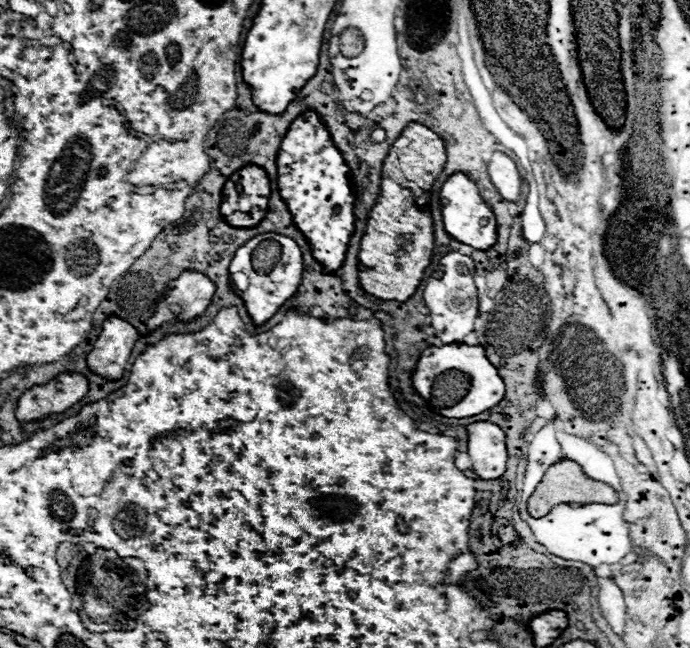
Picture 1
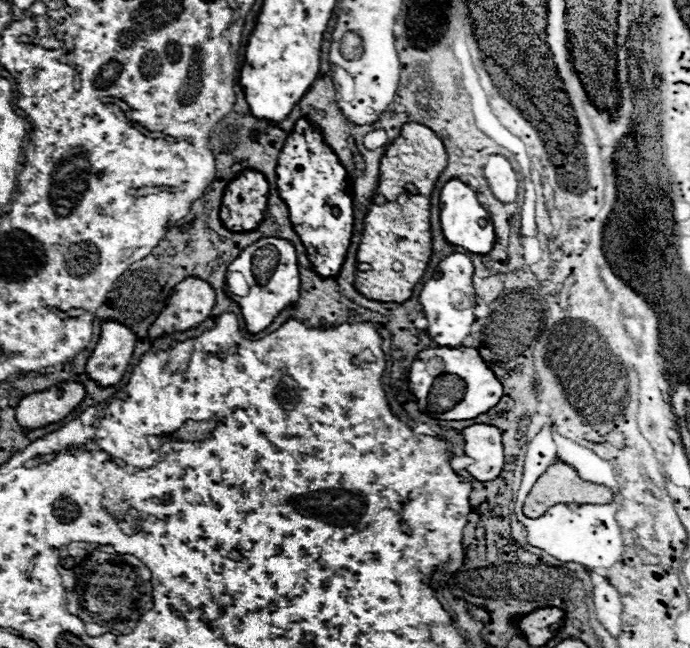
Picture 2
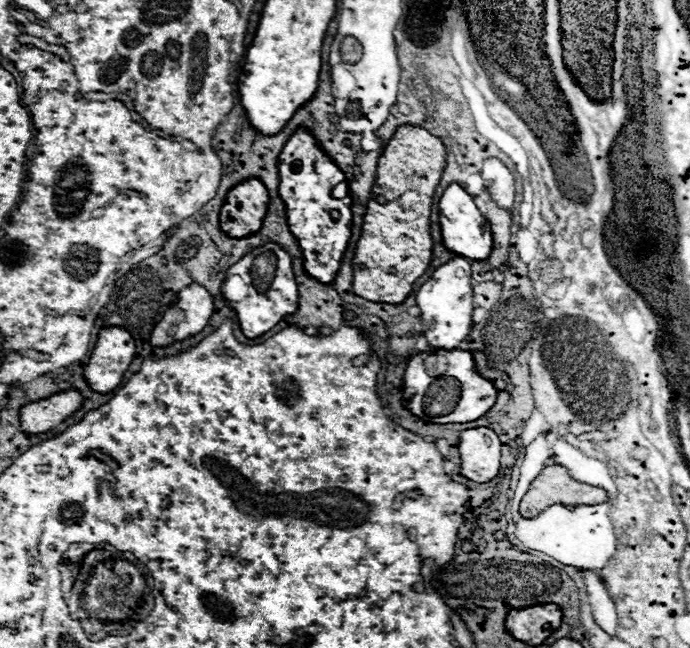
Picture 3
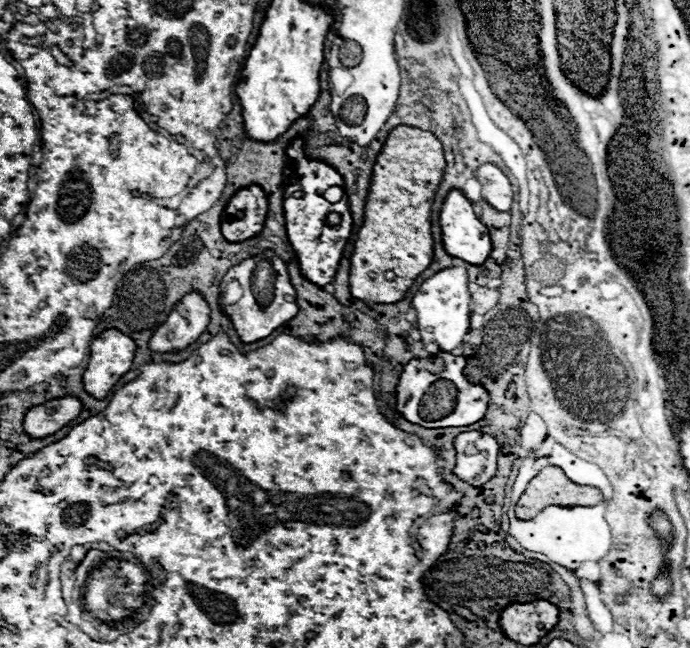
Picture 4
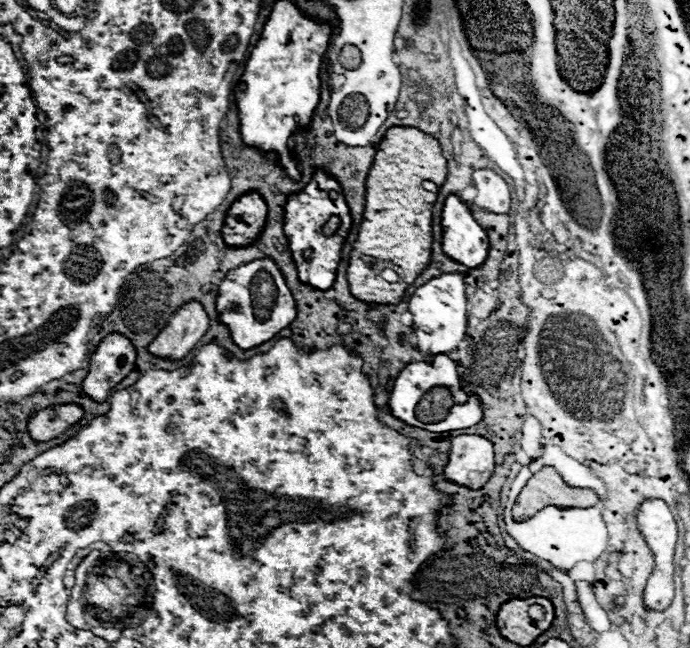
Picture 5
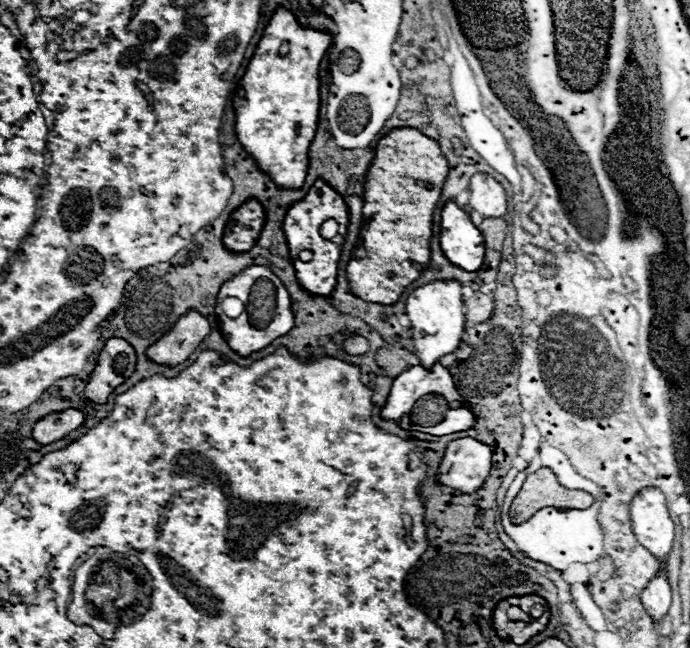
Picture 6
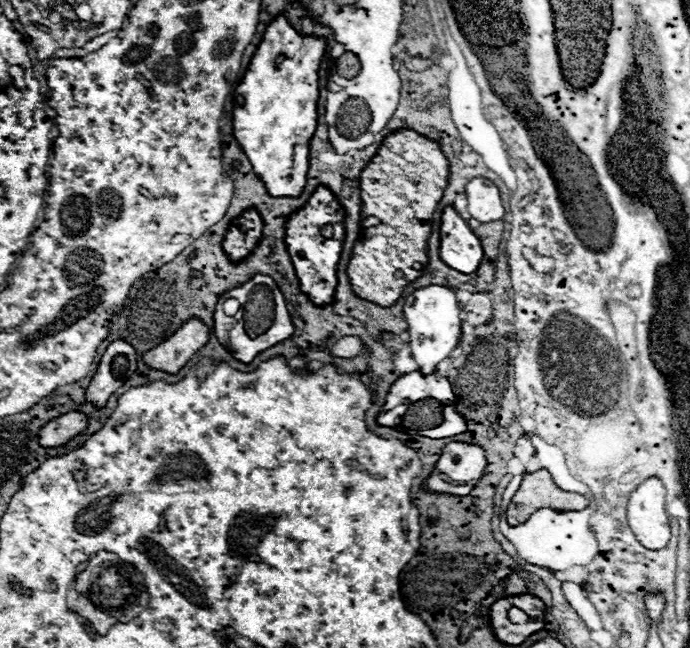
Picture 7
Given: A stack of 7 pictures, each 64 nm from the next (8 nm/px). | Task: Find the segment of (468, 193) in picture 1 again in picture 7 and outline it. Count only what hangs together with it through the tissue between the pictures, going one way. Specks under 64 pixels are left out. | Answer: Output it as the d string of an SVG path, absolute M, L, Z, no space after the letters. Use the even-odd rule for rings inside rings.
M452 206L444 208L442 212L440 256L450 268L464 274L476 272L484 258L478 236Z

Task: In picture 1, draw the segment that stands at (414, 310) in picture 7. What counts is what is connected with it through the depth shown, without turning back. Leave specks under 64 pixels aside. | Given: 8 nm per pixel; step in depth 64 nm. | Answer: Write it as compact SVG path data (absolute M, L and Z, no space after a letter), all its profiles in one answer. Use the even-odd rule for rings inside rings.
M448 252L440 264L444 266L444 274L440 280L430 278L424 288L424 302L430 310L434 336L438 336L444 344L464 342L464 338L474 330L474 320L478 318L478 292L474 284L474 260L460 252Z

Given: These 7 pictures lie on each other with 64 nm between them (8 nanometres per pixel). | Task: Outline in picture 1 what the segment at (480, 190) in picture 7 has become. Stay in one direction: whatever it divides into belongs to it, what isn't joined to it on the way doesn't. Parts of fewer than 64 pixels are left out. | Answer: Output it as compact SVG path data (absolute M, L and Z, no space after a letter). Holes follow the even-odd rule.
M494 152L492 160L488 164L488 174L490 174L490 180L494 182L494 186L498 188L498 194L504 200L508 200L508 202L518 200L520 190L522 190L522 178L510 156L506 156L504 152Z

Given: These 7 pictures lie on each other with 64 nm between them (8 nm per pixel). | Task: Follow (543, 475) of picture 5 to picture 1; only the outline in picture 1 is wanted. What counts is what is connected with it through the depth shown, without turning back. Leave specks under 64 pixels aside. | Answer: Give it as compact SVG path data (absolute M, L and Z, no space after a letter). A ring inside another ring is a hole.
M562 460L558 464L554 464L554 468L550 468L550 472L546 472L546 476L542 478L542 482L538 484L538 488L534 490L534 496L530 496L528 500L528 512L534 518L542 518L546 516L554 506L562 504L562 502L580 502L580 504L592 504L592 502L600 502L600 504L616 504L618 502L618 492L598 480L592 480L584 474L584 470L580 468L580 464L572 462L572 460Z

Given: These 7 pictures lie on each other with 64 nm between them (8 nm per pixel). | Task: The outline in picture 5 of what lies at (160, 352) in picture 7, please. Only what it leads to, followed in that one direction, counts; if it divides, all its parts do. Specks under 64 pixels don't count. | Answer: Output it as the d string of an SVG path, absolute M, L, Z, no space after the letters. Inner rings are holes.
M198 300L182 304L180 312L172 316L170 324L148 344L148 352L160 358L184 358L196 342L206 334L210 318Z

